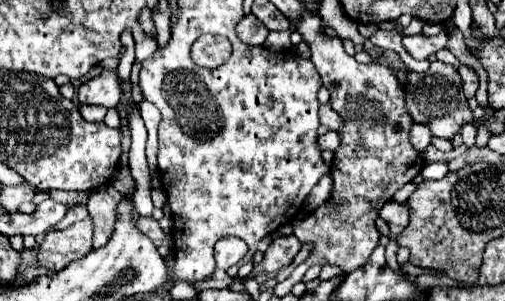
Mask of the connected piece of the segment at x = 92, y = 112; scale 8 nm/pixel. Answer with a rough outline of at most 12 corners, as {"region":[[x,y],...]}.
{"region":[[81,105],[83,119],[103,121],[107,109],[101,105]]}

